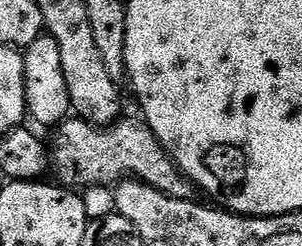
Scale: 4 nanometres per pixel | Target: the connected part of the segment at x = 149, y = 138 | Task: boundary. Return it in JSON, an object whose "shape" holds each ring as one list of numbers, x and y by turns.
{"shape":[[125,115,112,125,92,125,84,119,62,121,56,130,57,142,51,145,51,165,62,177,60,180,69,187,109,187,126,179,138,179,163,191,163,195,184,201,198,200,198,186,178,167,173,154,157,138,155,131,151,131,149,122,137,117]]}

